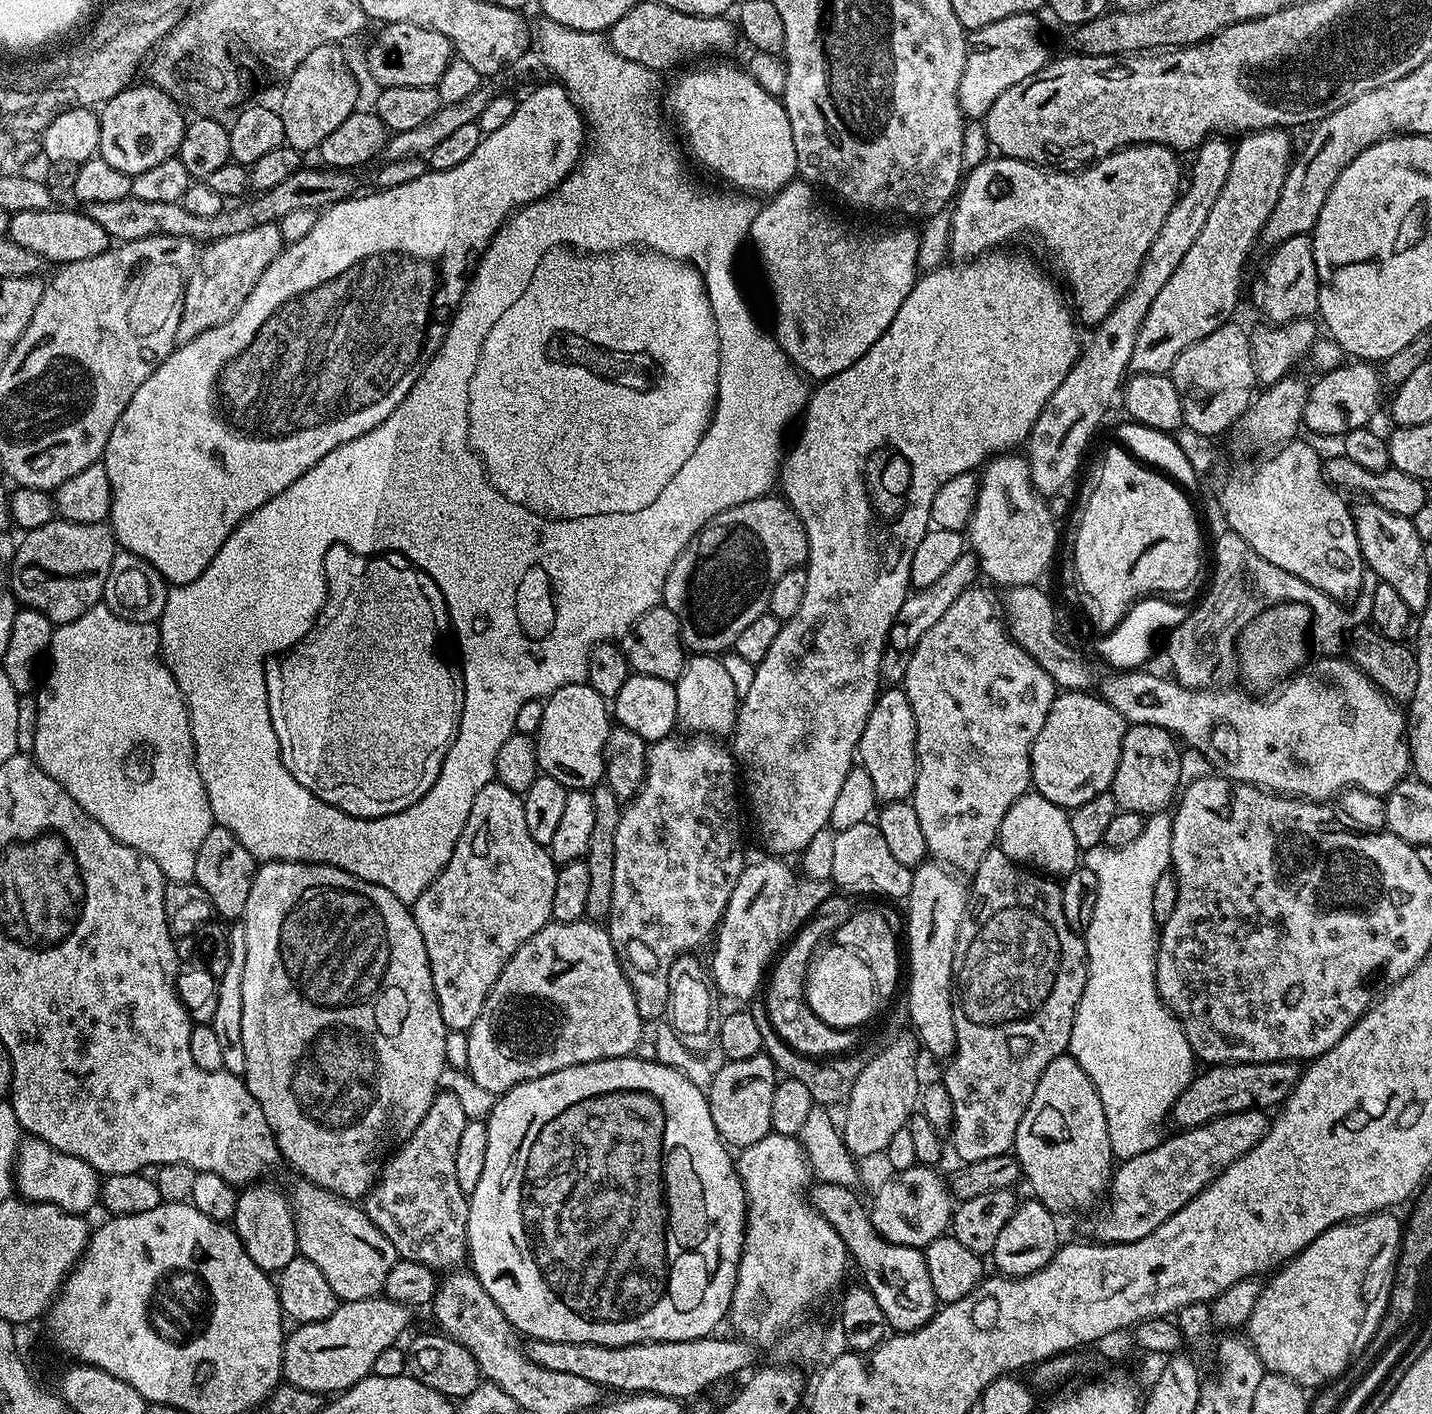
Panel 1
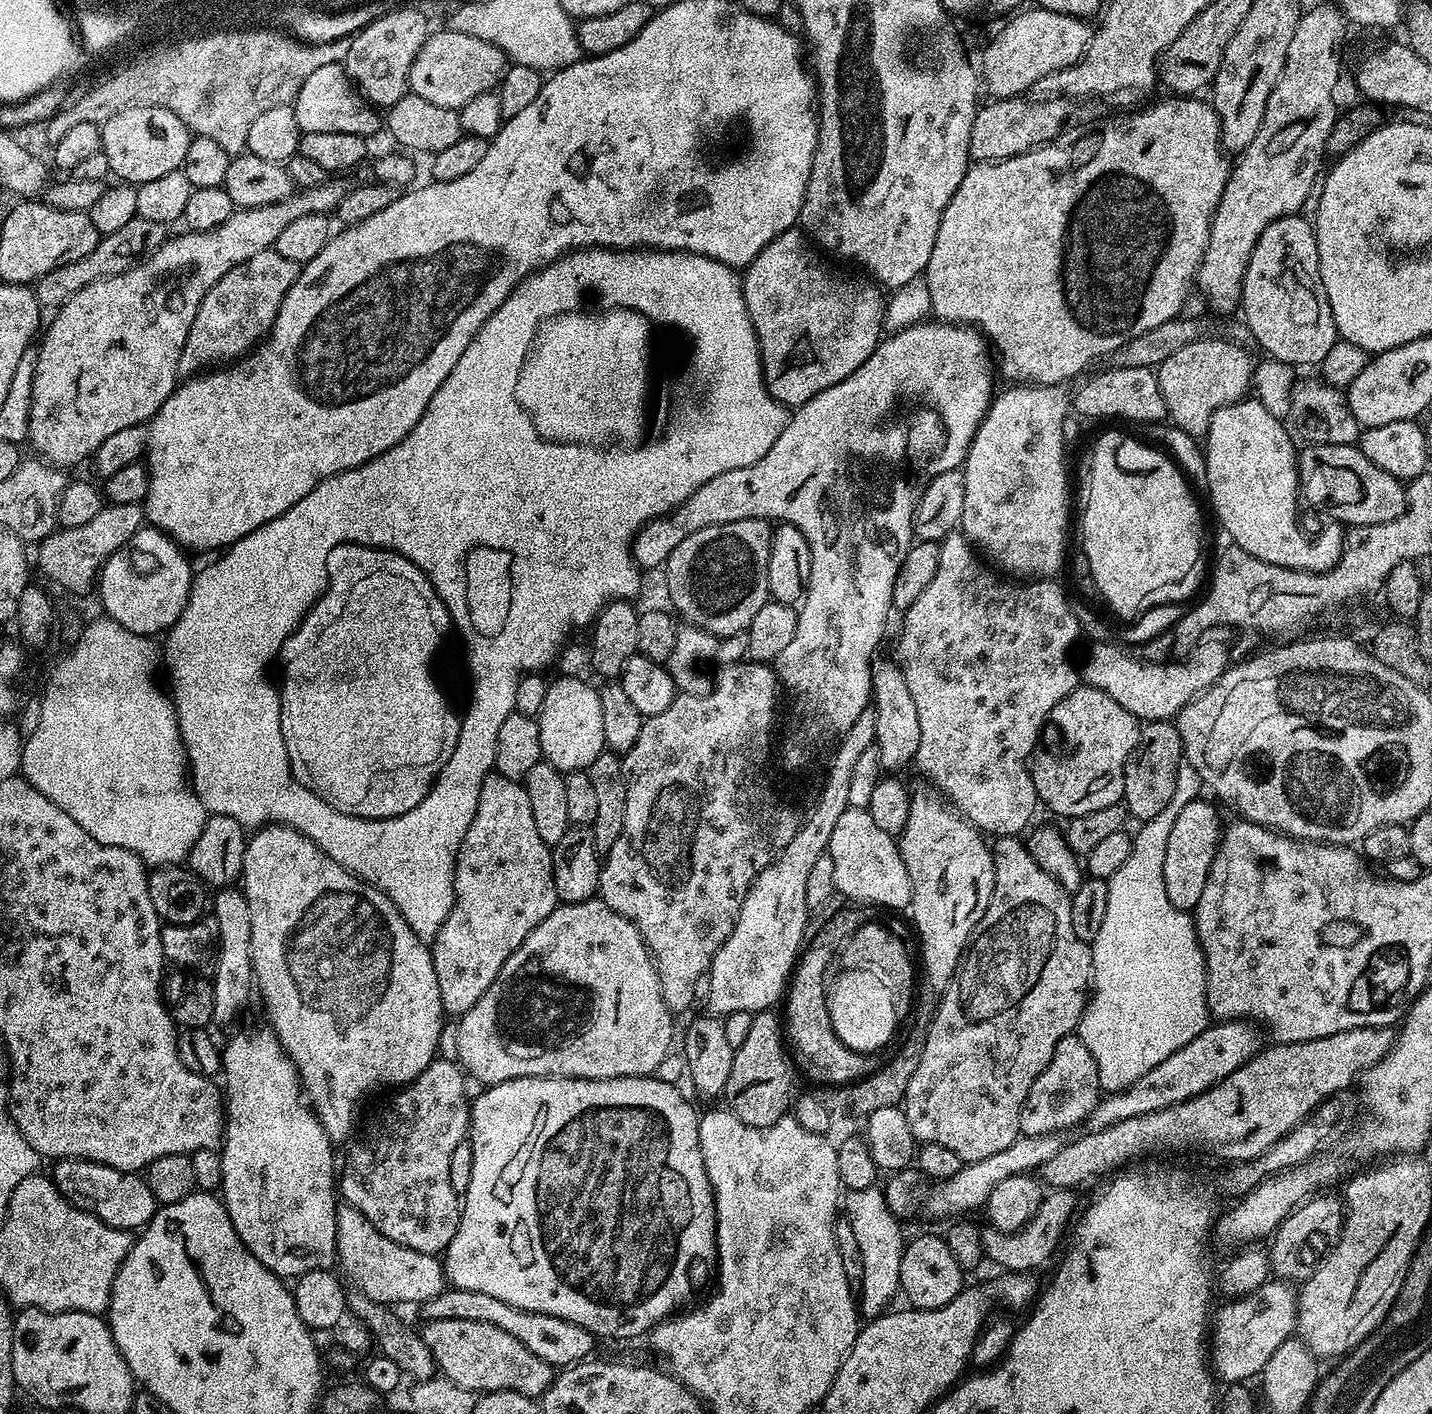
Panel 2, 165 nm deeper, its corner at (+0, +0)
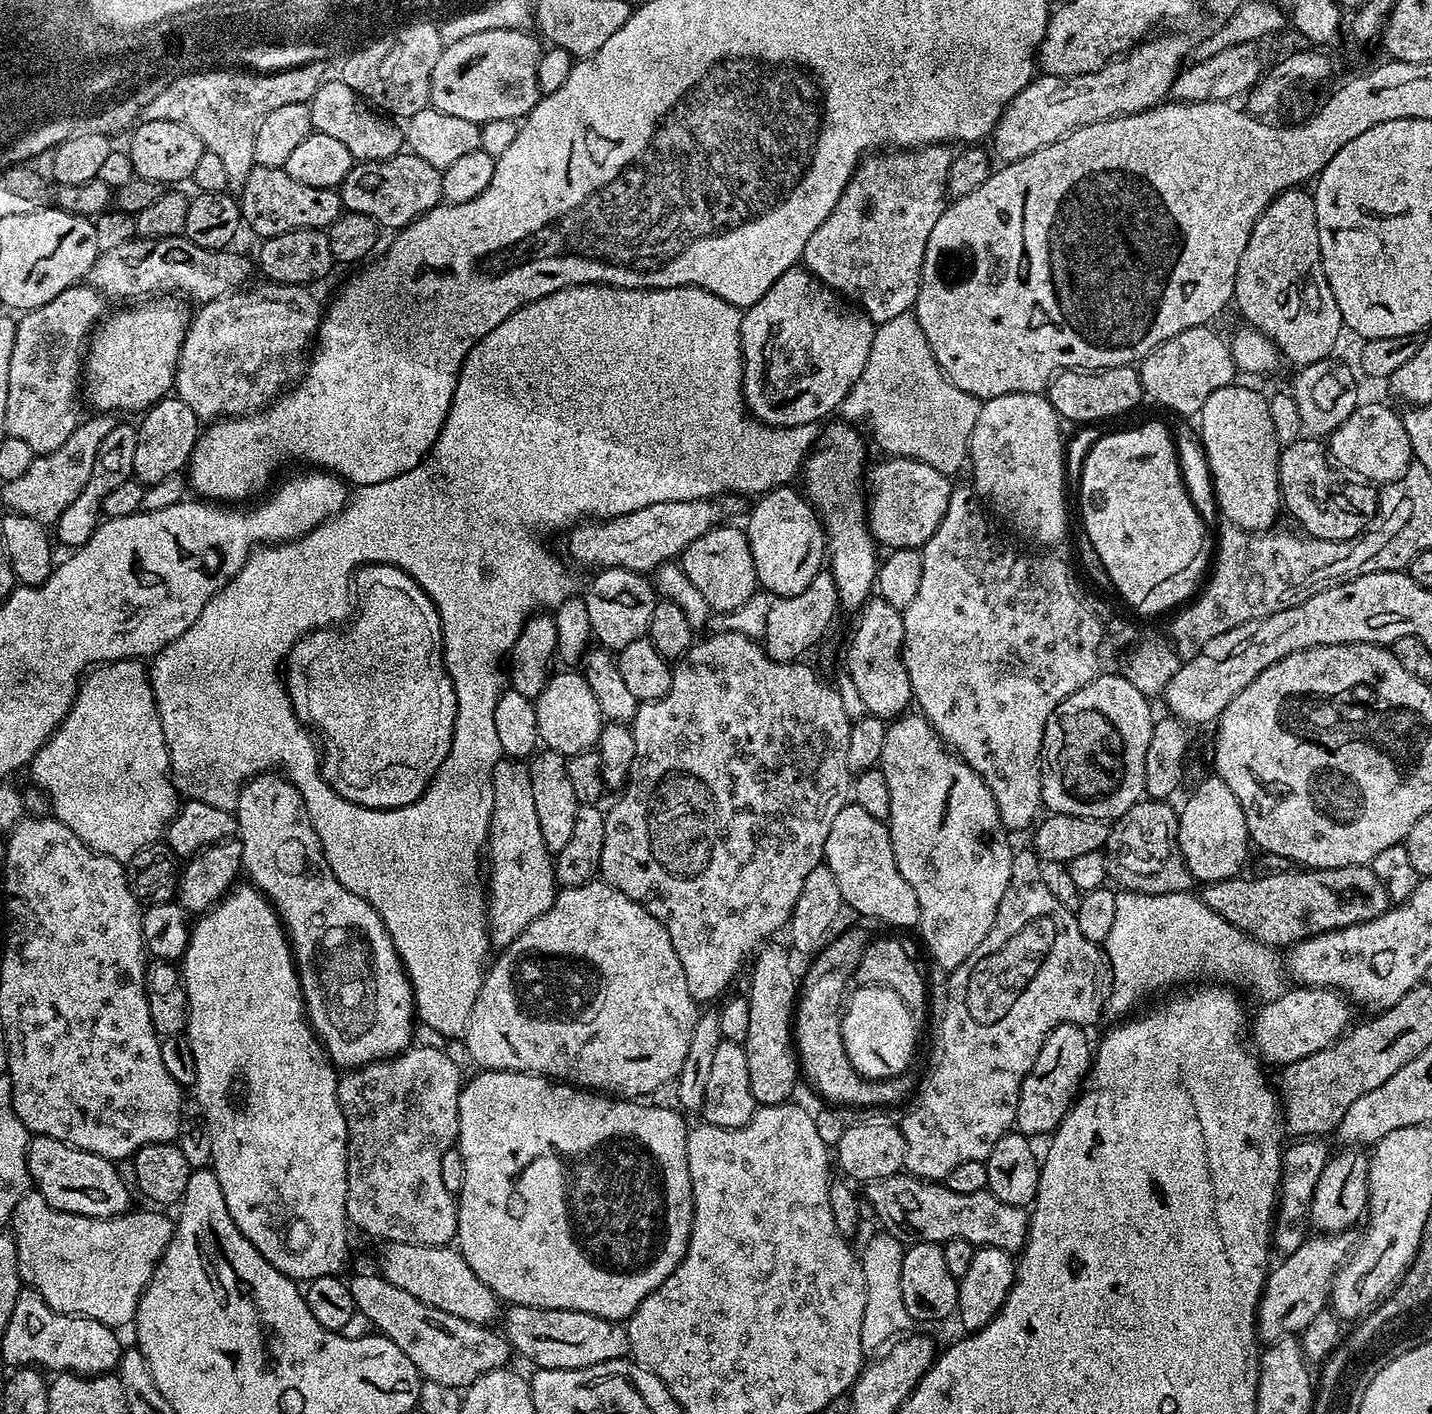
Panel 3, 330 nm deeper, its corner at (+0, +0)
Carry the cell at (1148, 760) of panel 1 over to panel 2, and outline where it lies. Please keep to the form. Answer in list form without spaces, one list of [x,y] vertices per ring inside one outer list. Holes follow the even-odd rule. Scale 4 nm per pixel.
[[[1156,718],[1145,723],[1132,757],[1126,762],[1124,771],[1124,799],[1128,815],[1133,821],[1143,822],[1154,818],[1174,798],[1174,782],[1178,782],[1178,766],[1184,760],[1182,738],[1175,723]]]

